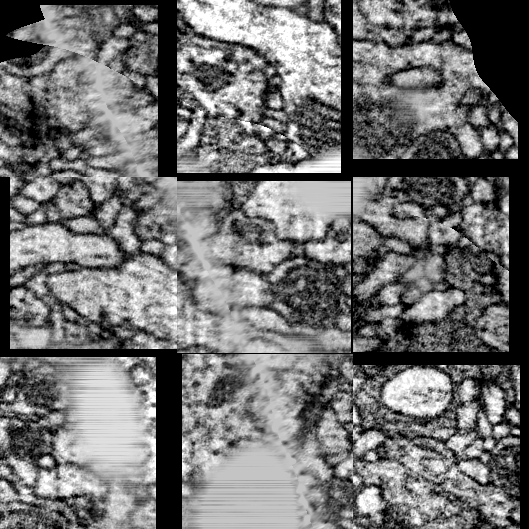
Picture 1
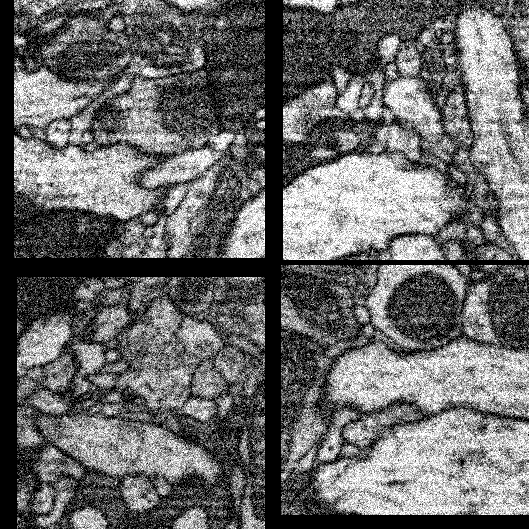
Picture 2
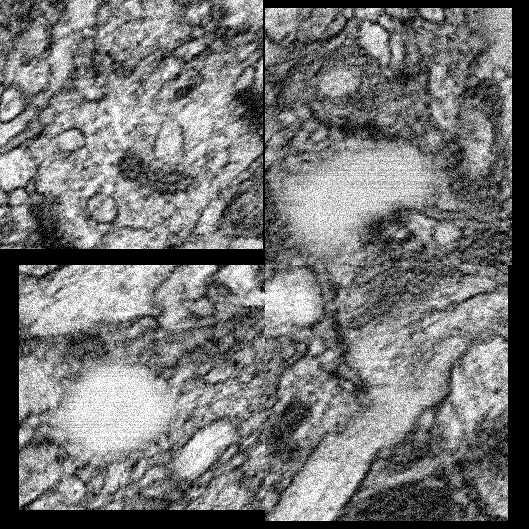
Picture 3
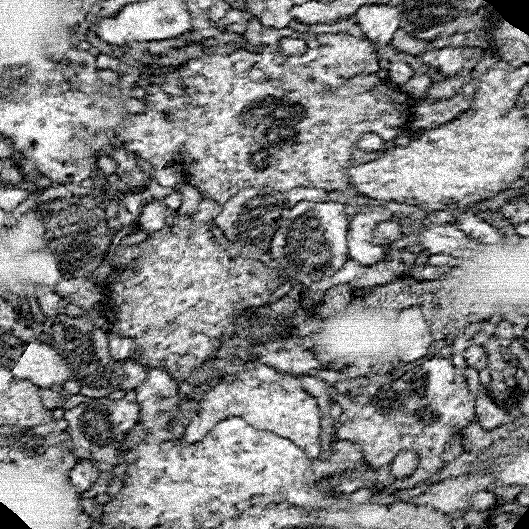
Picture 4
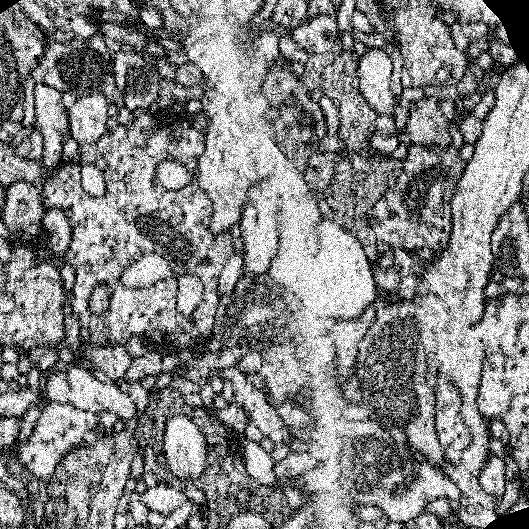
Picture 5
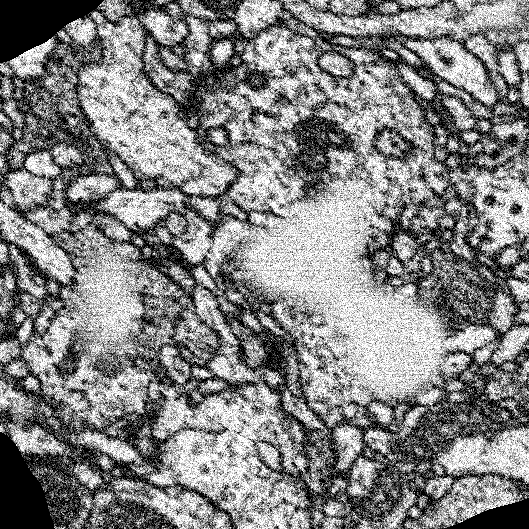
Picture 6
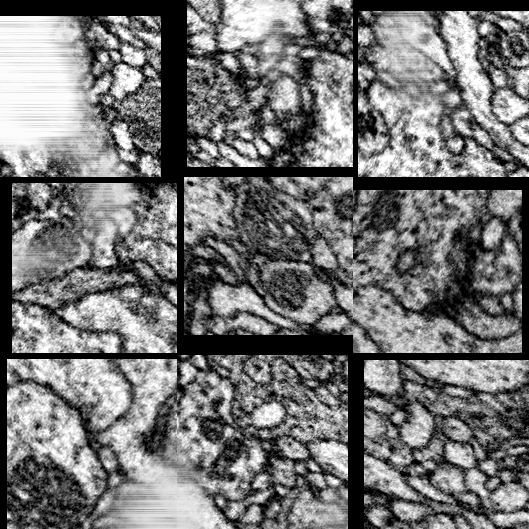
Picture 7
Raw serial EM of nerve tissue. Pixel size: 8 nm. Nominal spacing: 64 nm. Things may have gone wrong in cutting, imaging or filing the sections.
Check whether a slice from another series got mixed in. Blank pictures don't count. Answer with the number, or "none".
2

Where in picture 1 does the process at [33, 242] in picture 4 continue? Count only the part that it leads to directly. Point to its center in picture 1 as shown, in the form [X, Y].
[465, 419]

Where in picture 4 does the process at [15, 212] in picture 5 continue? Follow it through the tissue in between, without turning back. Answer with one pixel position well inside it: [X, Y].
[278, 14]

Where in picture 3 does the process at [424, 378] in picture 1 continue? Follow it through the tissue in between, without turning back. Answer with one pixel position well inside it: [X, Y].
[339, 81]

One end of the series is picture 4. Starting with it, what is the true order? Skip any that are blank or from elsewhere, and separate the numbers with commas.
4, 6, 7, 3, 5, 1

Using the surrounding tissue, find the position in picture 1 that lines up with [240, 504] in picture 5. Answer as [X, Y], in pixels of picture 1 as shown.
[469, 333]

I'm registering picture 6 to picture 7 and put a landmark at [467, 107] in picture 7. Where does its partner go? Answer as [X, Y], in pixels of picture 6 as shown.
[366, 40]

